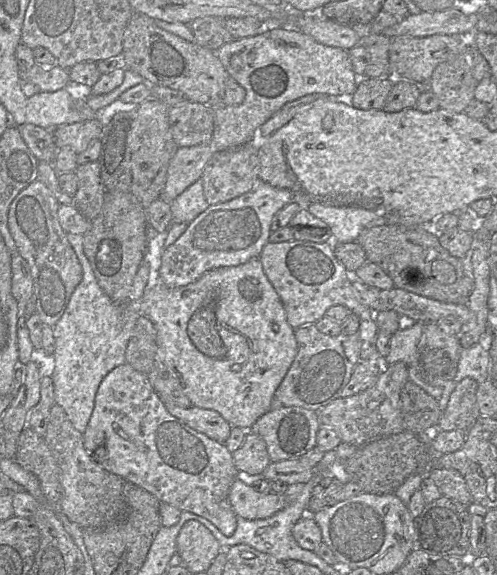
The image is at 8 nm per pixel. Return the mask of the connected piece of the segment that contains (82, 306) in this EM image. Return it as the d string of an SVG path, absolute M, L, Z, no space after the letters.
M68 233L66 237L81 264L82 280L72 293L64 314L53 327L55 351L52 357L46 359L52 365L55 403L64 409L73 427L83 434L94 410L95 396L100 383L111 370L126 362L125 351L141 313L138 303L115 303L101 289L84 253L83 235Z

